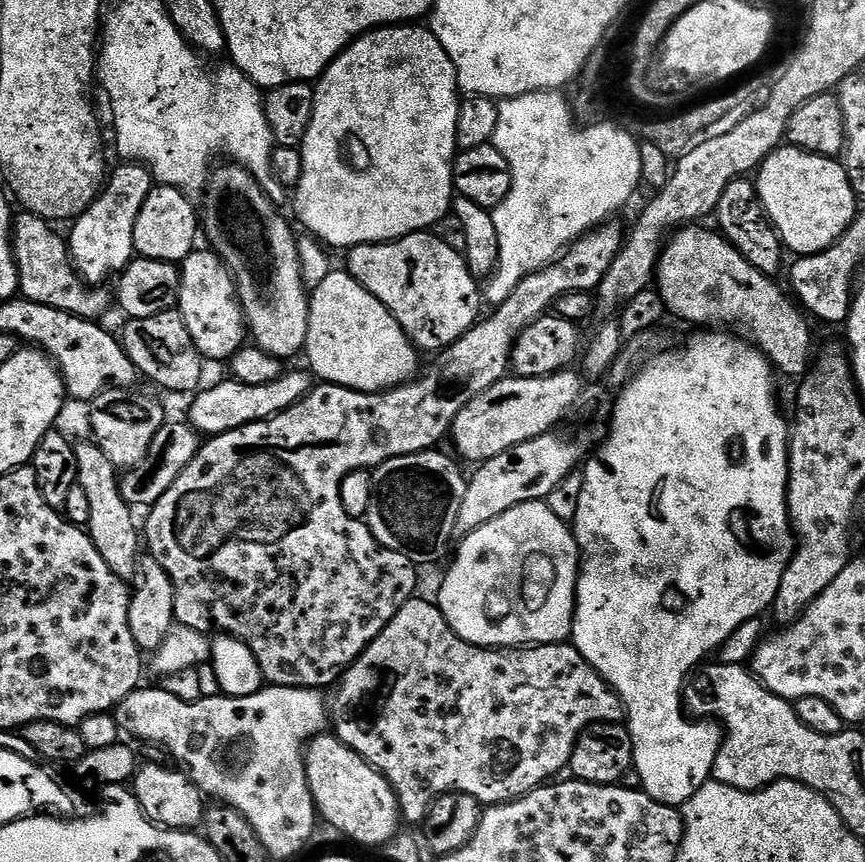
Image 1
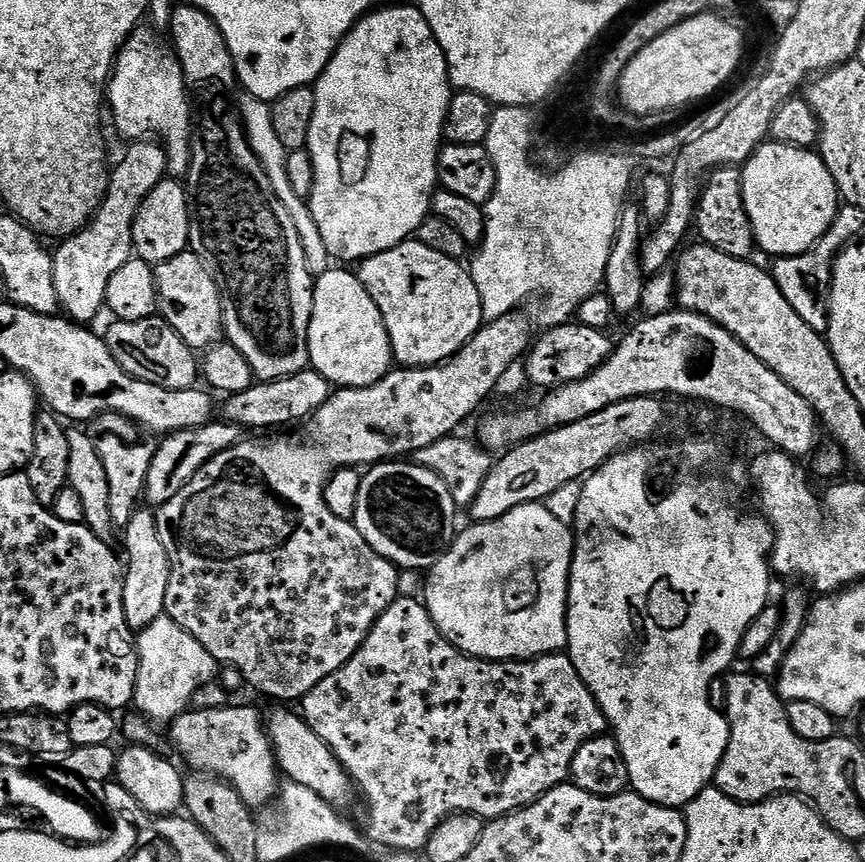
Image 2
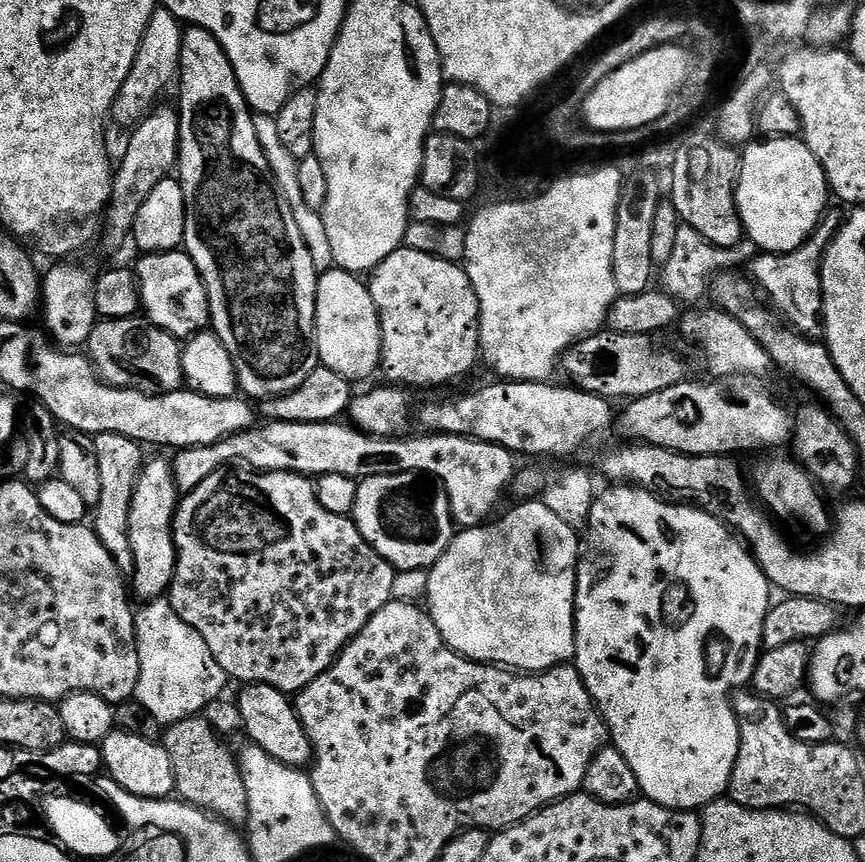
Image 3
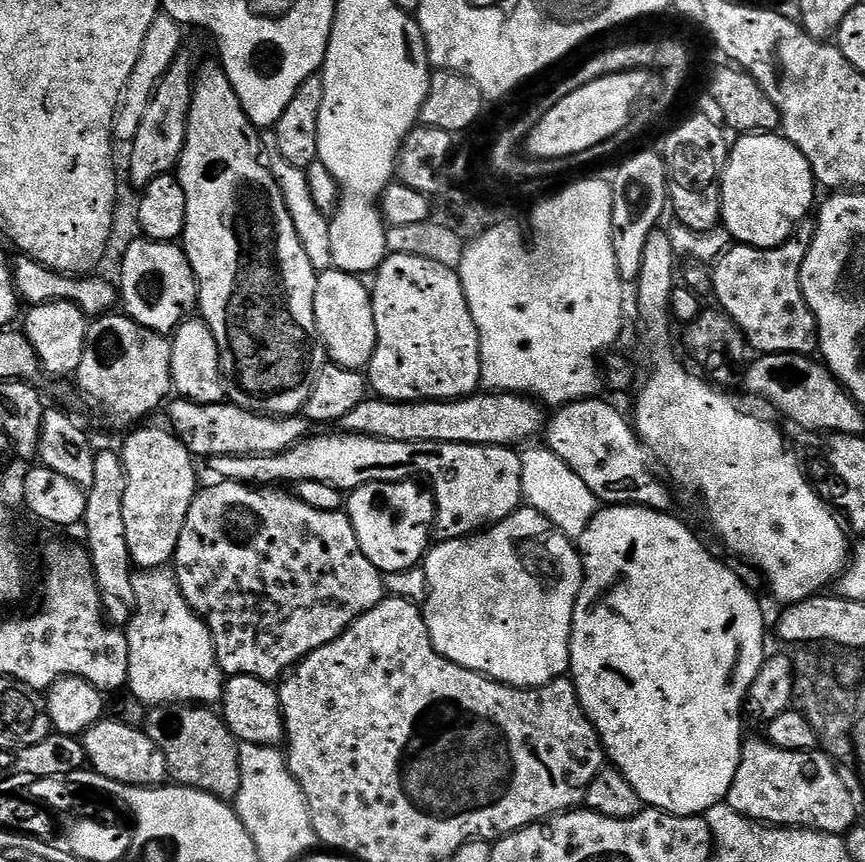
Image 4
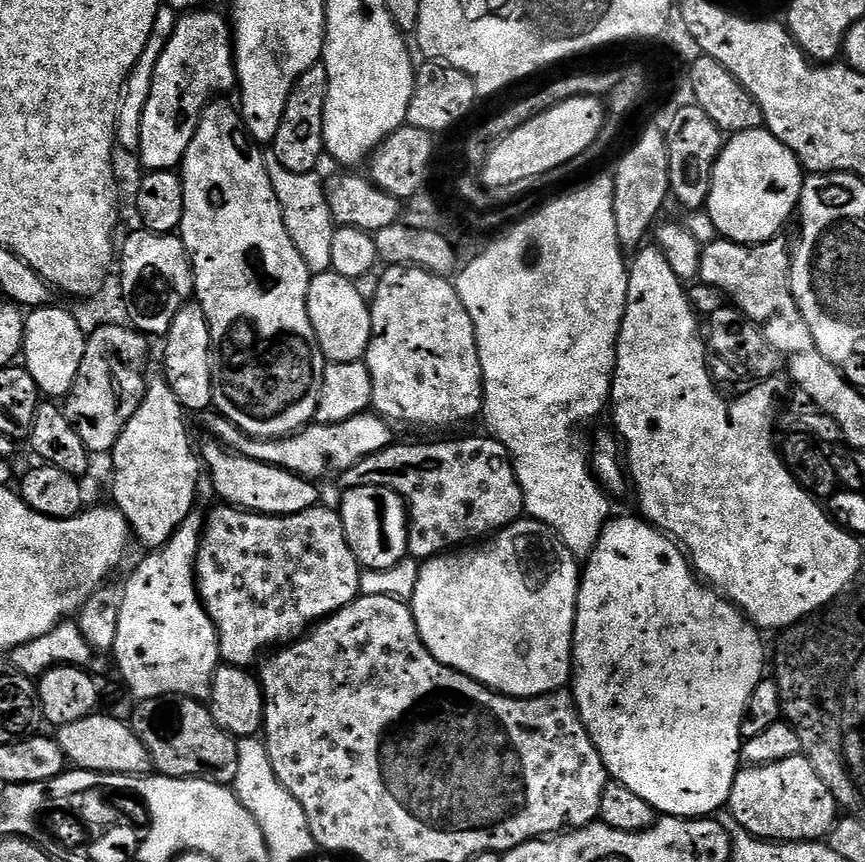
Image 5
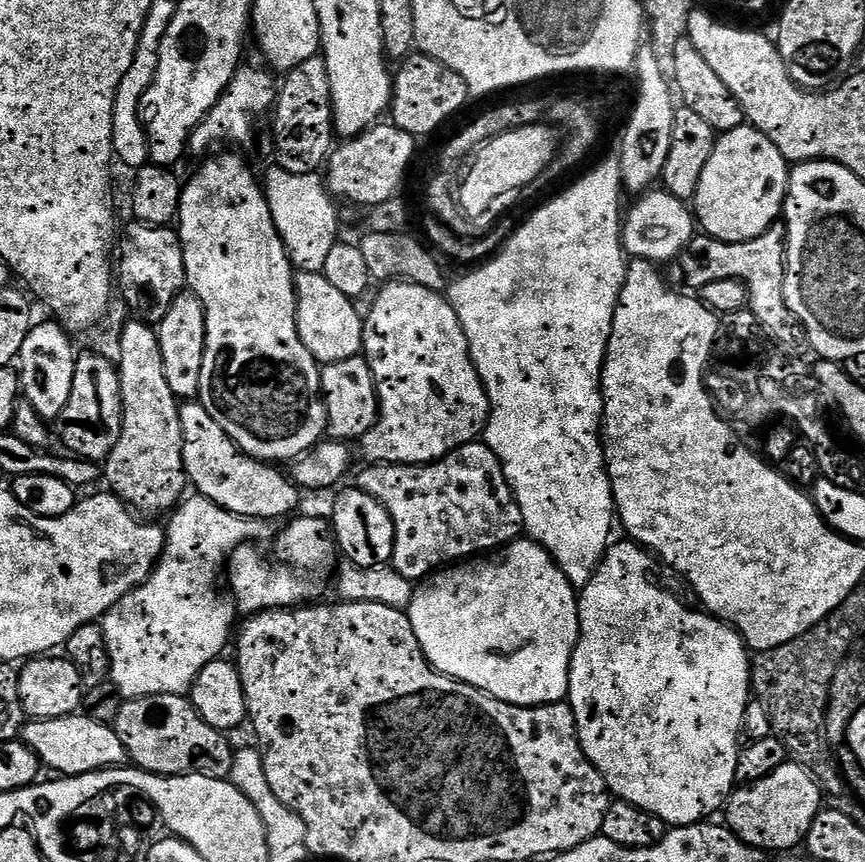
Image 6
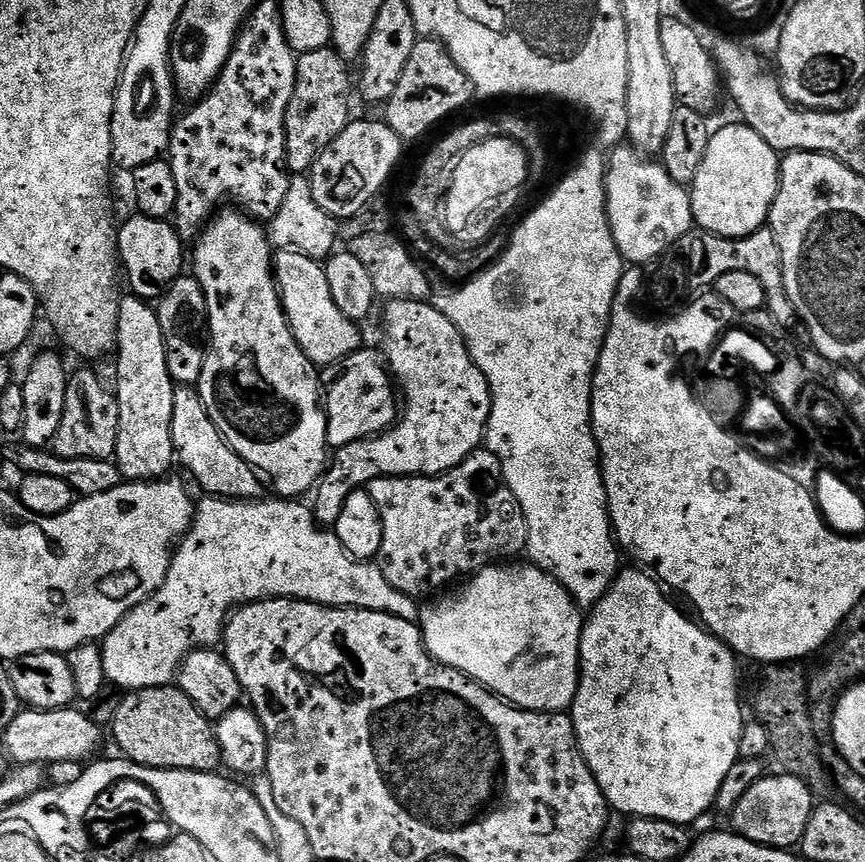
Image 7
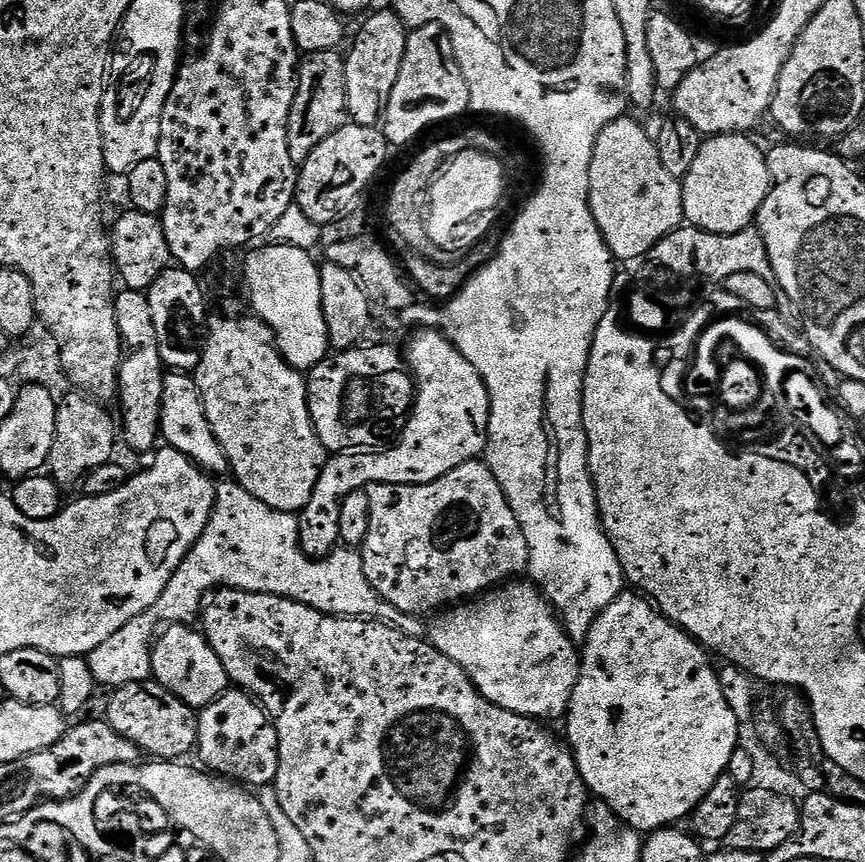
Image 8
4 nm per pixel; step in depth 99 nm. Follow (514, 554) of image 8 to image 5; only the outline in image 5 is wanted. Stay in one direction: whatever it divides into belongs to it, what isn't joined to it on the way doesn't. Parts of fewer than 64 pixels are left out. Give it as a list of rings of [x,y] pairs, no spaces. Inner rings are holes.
[[[472,436],[469,440],[444,440],[441,444],[400,444],[400,442],[394,442],[386,450],[362,458],[362,462],[358,462],[350,470],[343,472],[342,480],[344,480],[343,487],[345,489],[378,486],[379,488],[394,490],[404,499],[405,504],[408,506],[408,556],[417,562],[431,560],[434,556],[447,553],[449,550],[459,549],[469,542],[483,541],[485,538],[499,532],[501,528],[507,528],[509,524],[515,524],[517,520],[525,515],[524,495],[520,489],[520,483],[516,477],[510,453],[498,441],[491,438],[483,440],[480,436]]]

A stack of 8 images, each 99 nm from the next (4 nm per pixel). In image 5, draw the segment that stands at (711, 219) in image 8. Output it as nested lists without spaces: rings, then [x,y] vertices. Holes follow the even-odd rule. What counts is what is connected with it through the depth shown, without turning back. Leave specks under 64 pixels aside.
[[[755,128],[749,132],[737,132],[725,143],[724,149],[720,151],[720,156],[716,159],[716,165],[712,171],[712,185],[710,186],[710,194],[706,205],[707,214],[713,220],[717,233],[725,240],[733,240],[735,244],[765,244],[768,240],[775,240],[781,235],[780,232],[784,228],[784,223],[788,219],[797,215],[800,206],[800,195],[802,194],[802,186],[806,179],[805,169],[800,167],[800,160],[797,156],[786,147],[782,142],[778,142],[778,138],[774,138],[774,134],[769,132],[767,128]]]

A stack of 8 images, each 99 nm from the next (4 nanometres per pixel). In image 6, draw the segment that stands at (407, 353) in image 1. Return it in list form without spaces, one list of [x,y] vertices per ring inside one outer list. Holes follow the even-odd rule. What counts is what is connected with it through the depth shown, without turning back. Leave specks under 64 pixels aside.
[[[300,272],[296,276],[296,325],[302,342],[306,342],[306,350],[310,350],[321,365],[361,355],[365,317],[352,304],[355,304],[353,297],[330,286],[321,273]]]

